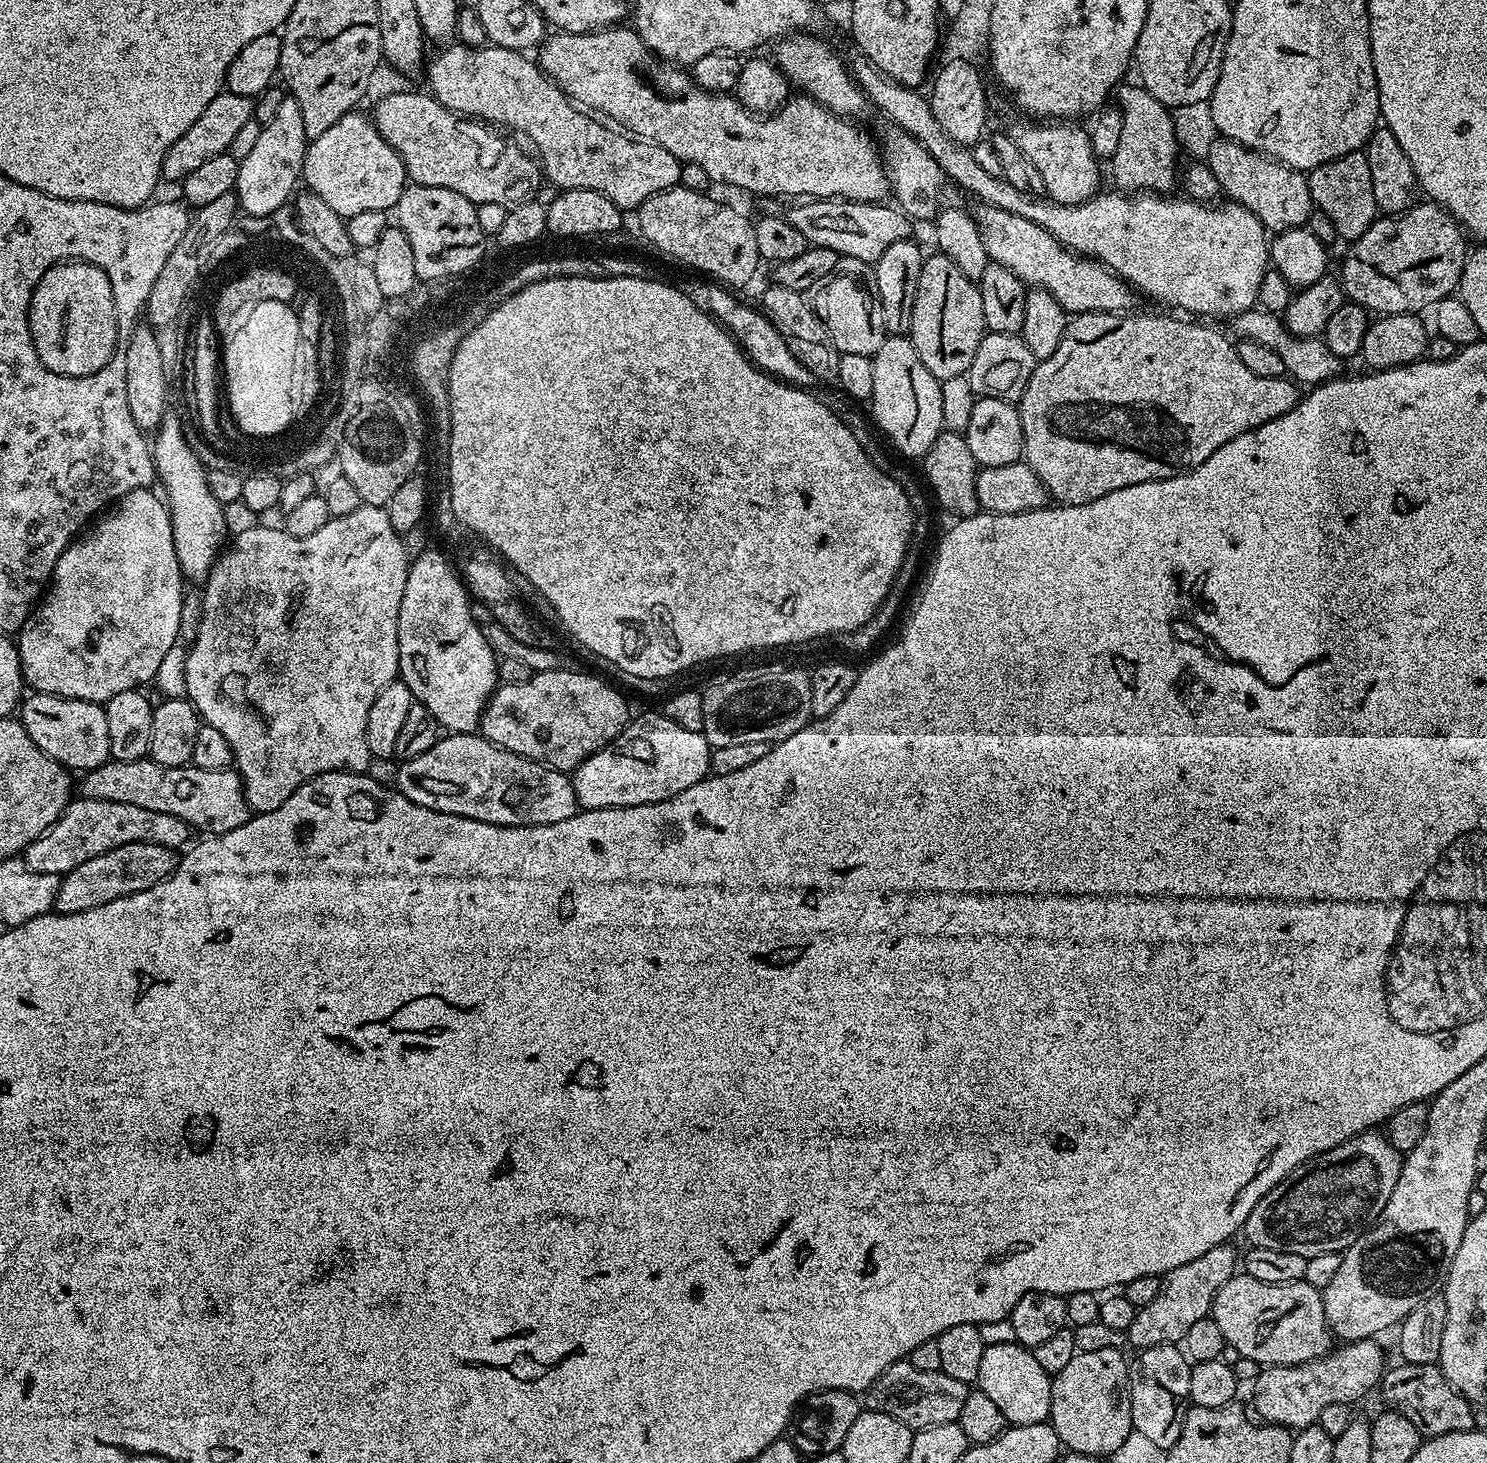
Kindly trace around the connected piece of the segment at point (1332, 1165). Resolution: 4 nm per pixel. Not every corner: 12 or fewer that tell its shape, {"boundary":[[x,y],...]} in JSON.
{"boundary":[[1369,1130],[1250,1210],[1254,1248],[1343,1253],[1376,1223],[1401,1153]]}

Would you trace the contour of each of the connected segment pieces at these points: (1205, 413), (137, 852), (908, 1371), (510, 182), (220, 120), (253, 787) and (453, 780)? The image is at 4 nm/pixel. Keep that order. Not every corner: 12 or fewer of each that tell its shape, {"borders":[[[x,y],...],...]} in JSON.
{"borders":[[[1073,315],[1018,401],[1061,505],[1294,410],[1207,323]],[[154,842],[114,846],[60,877],[55,911],[94,910],[170,878]],[[895,1360],[863,1393],[908,1428],[954,1424],[969,1385]],[[427,91],[370,112],[408,180],[522,204],[542,169]],[[221,90],[166,150],[165,181],[183,182],[227,153],[253,119],[253,97]],[[387,507],[238,534],[186,699],[249,809],[367,773],[410,552]],[[479,734],[397,767],[418,806],[491,824],[563,822],[569,773]]]}

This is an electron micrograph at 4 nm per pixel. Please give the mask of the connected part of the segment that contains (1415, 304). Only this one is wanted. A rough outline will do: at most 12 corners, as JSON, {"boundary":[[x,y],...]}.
{"boundary":[[1417,202],[1351,241],[1338,279],[1369,313],[1420,314],[1470,251]]}

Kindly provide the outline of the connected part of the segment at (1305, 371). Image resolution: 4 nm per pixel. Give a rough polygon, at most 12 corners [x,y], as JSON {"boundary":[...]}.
{"boundary":[[1275,312],[1231,317],[1233,337],[1278,350],[1301,385],[1341,375],[1323,339],[1292,335]]}

